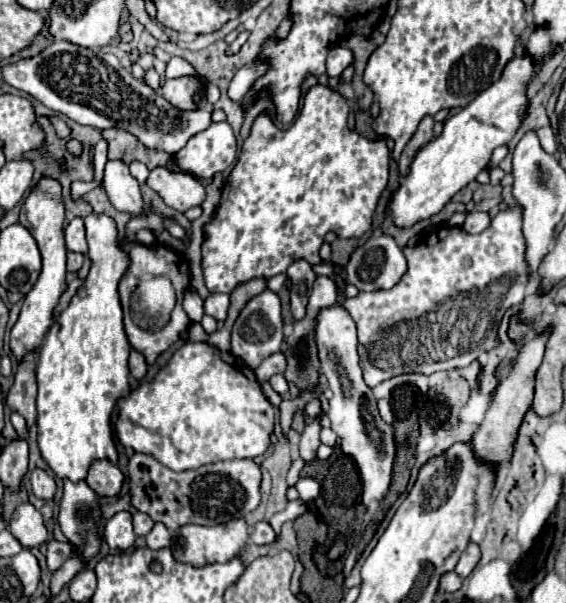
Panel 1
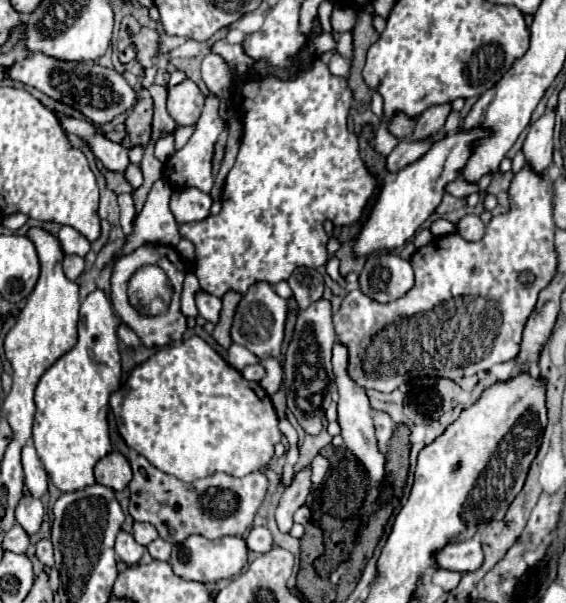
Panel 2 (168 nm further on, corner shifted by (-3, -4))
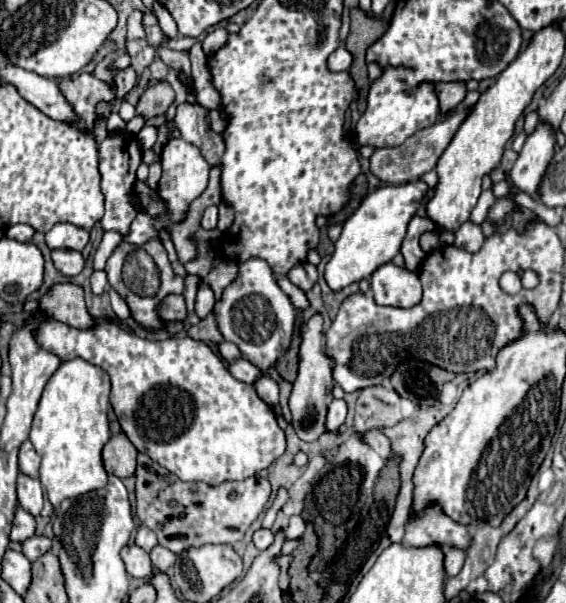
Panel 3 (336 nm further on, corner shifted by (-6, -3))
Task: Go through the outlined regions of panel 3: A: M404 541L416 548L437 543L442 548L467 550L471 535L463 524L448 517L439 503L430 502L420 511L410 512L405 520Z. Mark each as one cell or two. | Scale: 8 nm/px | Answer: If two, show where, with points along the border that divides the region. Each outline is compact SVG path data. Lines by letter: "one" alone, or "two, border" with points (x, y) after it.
A: one

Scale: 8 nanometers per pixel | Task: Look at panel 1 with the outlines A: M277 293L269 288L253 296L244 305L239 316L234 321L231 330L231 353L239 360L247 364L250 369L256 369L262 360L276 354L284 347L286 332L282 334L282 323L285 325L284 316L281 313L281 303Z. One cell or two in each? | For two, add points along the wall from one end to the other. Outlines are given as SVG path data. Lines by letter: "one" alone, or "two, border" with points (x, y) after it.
A: one

